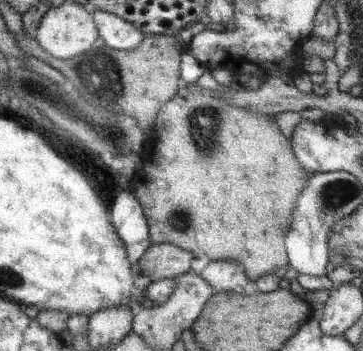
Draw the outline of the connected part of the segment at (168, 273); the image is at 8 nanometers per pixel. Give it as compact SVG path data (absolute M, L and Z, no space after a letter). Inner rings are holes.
M162 243L152 244L136 263L142 276L148 277L150 281L160 281L192 271L190 263L193 259L190 252Z

